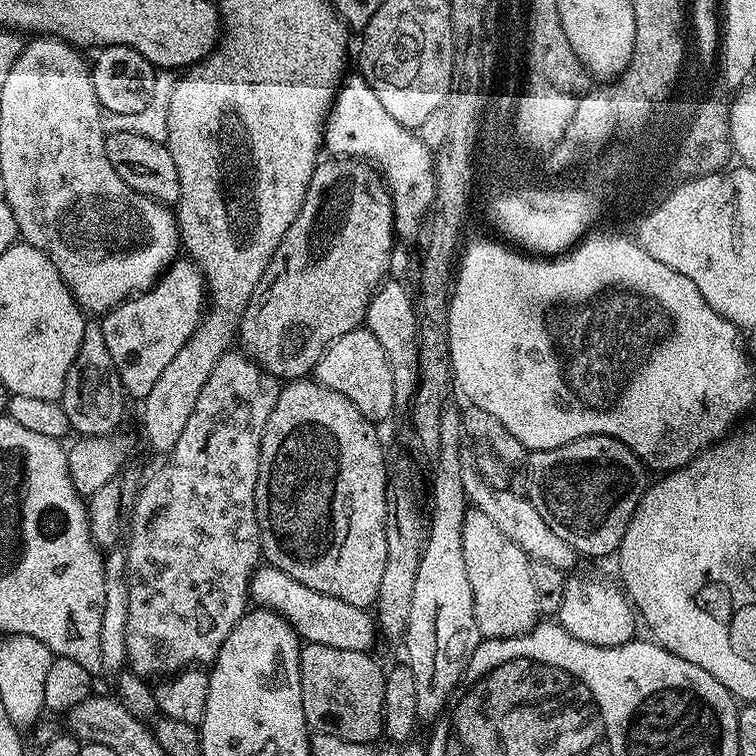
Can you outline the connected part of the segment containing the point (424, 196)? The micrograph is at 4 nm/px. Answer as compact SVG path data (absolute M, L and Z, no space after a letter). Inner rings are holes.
M349 75L341 83L336 100L328 111L328 119L324 121L323 147L327 151L329 148L333 157L355 158L375 167L392 195L397 237L401 241L415 241L420 224L436 200L433 149L427 148L413 129L394 122L368 81L363 75L355 75Z

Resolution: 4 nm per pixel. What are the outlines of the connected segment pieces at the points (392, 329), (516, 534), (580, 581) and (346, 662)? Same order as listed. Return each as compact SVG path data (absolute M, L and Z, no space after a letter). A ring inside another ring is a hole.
M388 278L380 287L372 293L368 303L368 315L366 326L378 338L382 351L386 353L386 362L390 362L390 375L394 378L394 398L397 405L407 405L416 394L416 388L420 385L420 347L418 346L418 326L416 325L417 311L413 293L410 294L398 281Z
M470 462L462 463L462 486L469 505L482 510L482 514L486 514L486 518L490 518L490 522L494 522L494 526L498 526L498 530L502 530L502 534L506 534L506 538L517 544L529 558L541 560L561 570L572 570L568 568L575 566L578 554L572 549L570 542L562 542L562 538L558 538L558 534L554 534L554 530L550 530L550 526L542 522L542 514L534 510L527 495L520 493L519 496L508 488L495 488L480 473L479 466Z
M572 575L565 579L562 598L560 599L558 622L567 632L574 634L574 638L578 638L578 642L590 642L590 646L609 648L610 646L622 646L626 642L637 639L636 620L638 624L638 616L634 611L634 605L628 599L623 587L615 579L613 580L607 580L604 576Z
M305 643L300 649L300 685L302 710L313 733L342 738L346 742L372 744L381 739L384 731L384 677L385 669L374 655L358 650L338 650L331 646Z

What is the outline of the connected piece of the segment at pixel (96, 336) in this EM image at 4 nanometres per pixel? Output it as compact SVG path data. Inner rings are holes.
M85 323L82 346L78 346L78 358L74 358L66 374L62 397L71 431L81 437L113 435L124 416L124 400L126 393L116 367L112 365L110 350L106 350L106 338L102 338L99 323Z

